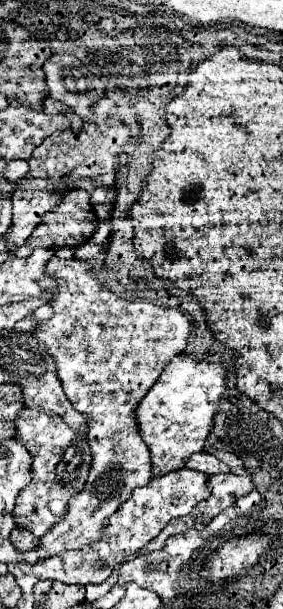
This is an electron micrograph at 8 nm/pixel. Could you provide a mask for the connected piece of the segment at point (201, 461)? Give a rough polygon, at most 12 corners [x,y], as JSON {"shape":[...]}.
{"shape":[[209,453],[191,455],[187,467],[205,475],[229,473],[229,465]]}

